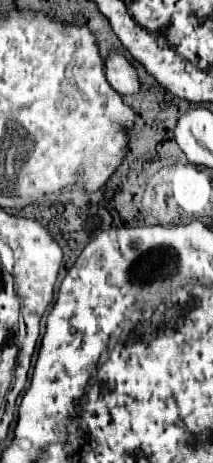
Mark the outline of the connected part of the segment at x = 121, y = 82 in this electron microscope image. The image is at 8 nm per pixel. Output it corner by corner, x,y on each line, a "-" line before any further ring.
109,51
105,59
107,81
119,95
135,95
139,93
139,77
135,67
127,61
127,57
119,51

